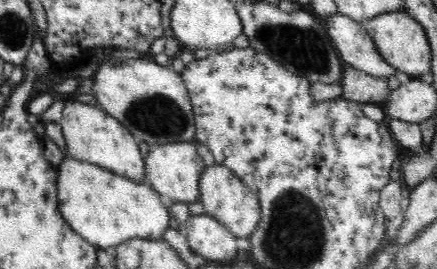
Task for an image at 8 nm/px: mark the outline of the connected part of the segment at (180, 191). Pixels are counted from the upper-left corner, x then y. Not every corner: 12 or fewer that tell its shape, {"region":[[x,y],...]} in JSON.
{"region":[[198,143],[150,145],[146,178],[168,203],[200,199]]}

